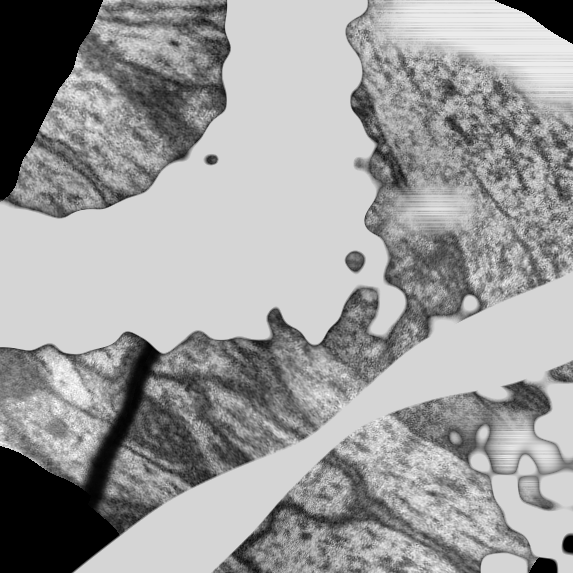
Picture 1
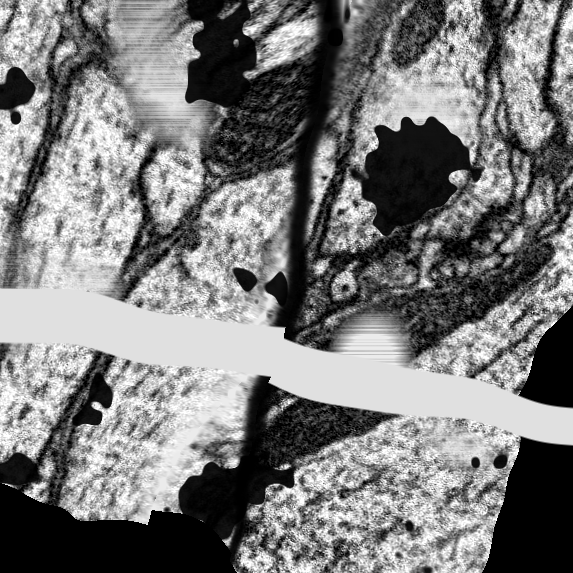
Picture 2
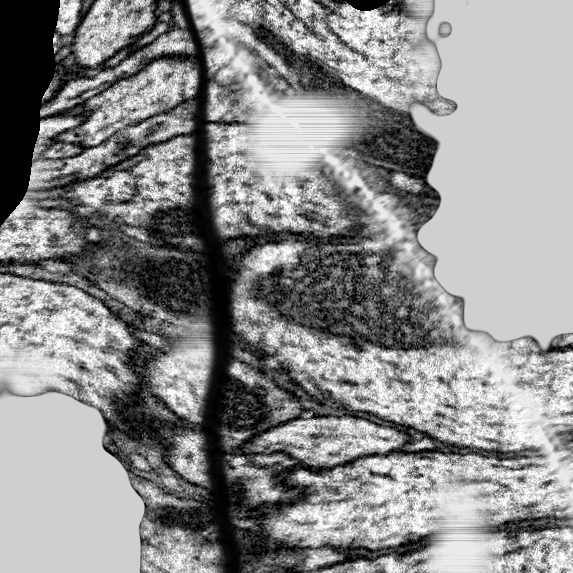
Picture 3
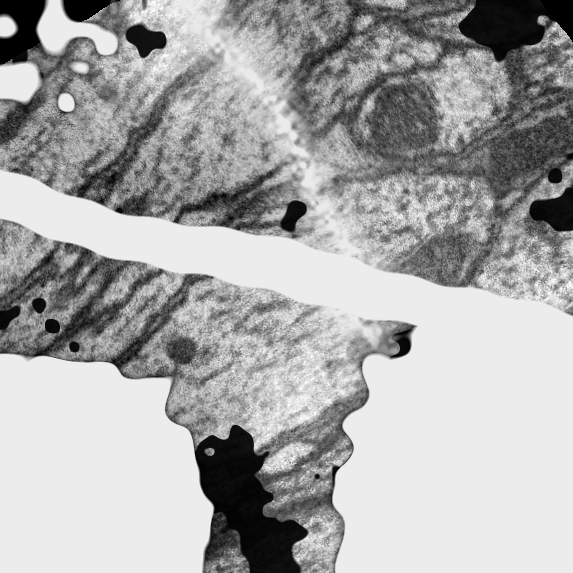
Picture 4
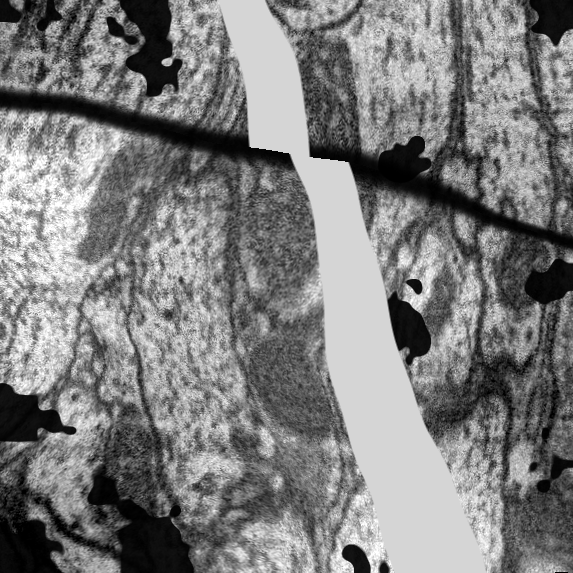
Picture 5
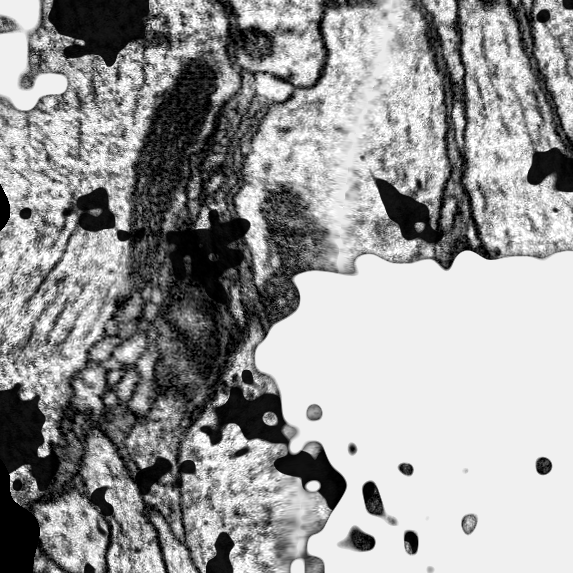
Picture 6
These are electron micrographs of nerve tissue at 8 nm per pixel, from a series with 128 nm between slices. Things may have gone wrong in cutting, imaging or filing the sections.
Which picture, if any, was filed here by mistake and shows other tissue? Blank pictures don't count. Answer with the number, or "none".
none

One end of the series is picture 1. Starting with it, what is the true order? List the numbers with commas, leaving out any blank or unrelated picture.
1, 5, 3, 2, 6, 4

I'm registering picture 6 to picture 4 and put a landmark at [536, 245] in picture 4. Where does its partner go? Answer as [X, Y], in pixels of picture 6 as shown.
[263, 485]

